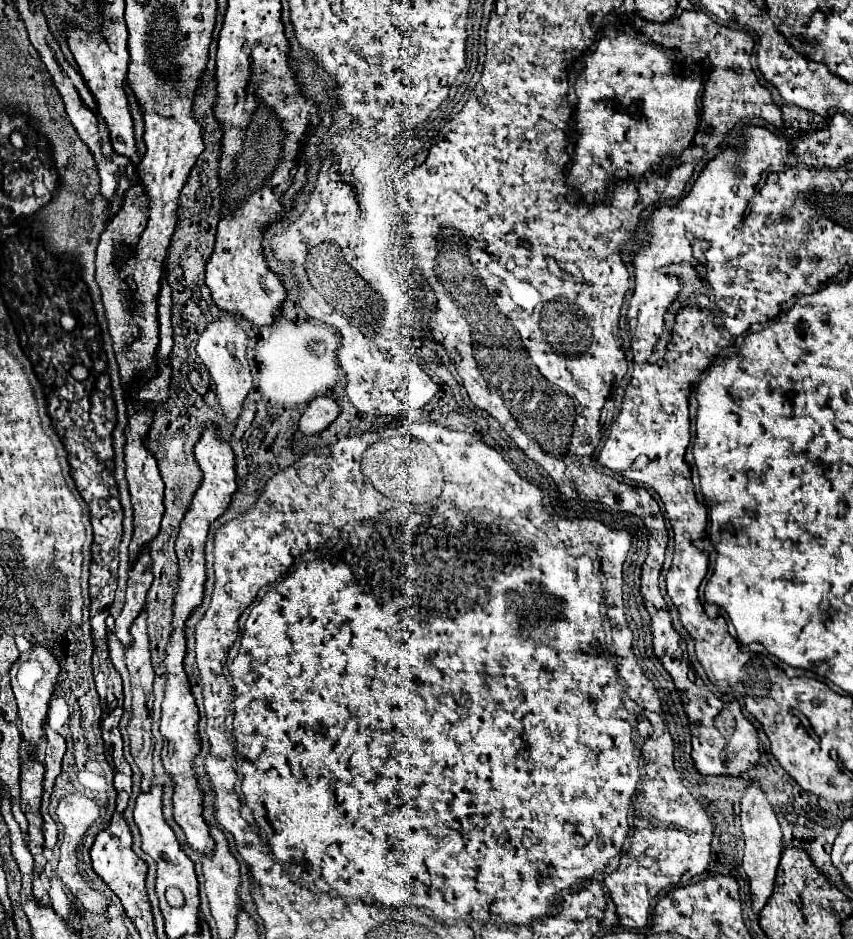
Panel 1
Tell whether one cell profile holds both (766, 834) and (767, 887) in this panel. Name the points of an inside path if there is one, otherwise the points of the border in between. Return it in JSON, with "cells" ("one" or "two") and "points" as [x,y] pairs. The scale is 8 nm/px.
{"cells":"one","points":[[758,858]]}

